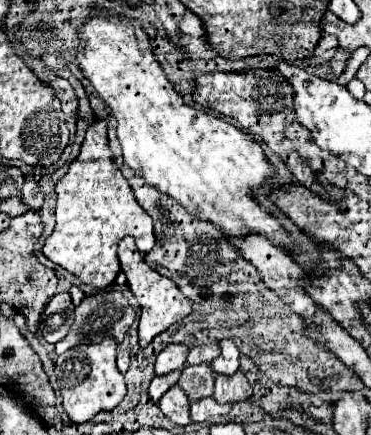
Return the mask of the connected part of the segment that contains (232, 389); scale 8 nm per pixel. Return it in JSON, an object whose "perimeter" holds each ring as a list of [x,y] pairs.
{"perimeter":[[[237,371],[233,377],[217,375],[213,397],[217,397],[217,401],[221,401],[221,405],[225,405],[225,403],[233,405],[237,401],[249,401],[251,399],[251,387],[249,387],[249,383],[241,371]]]}

